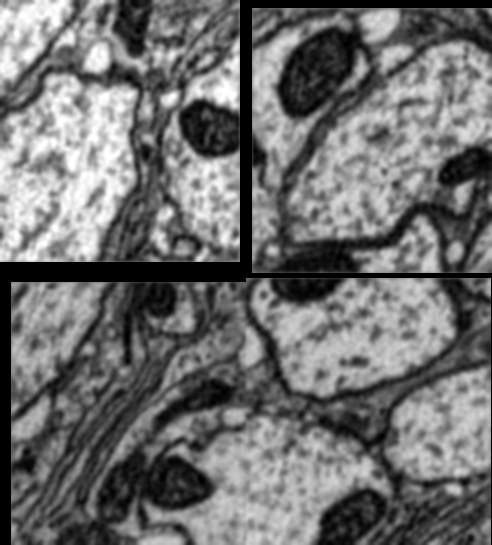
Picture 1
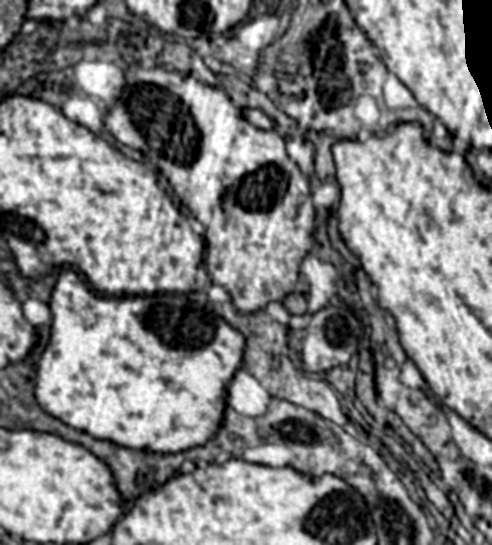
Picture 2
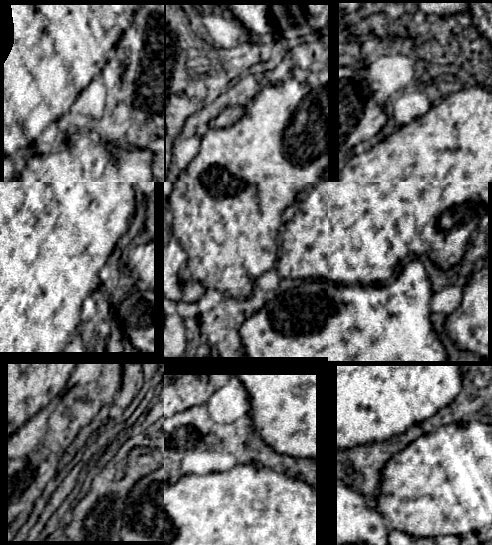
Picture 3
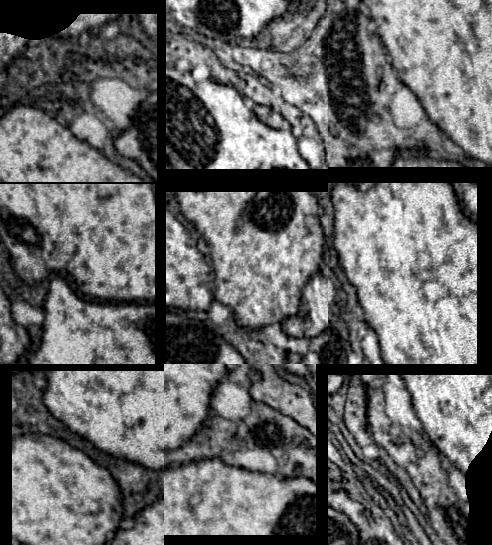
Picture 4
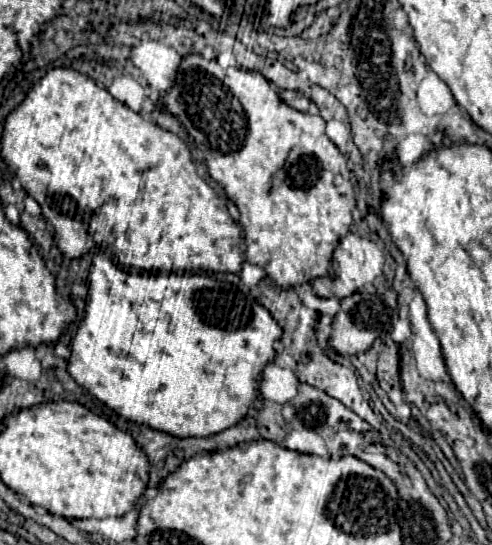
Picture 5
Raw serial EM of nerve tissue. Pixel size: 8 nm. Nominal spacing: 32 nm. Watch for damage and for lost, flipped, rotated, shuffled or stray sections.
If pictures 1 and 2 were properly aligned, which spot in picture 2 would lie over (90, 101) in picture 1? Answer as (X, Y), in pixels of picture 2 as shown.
(378, 151)

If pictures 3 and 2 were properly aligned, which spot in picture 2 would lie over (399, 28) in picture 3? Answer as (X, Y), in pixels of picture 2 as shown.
(93, 34)

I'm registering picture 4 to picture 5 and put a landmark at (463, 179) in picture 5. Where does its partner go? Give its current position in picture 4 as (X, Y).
(418, 211)

